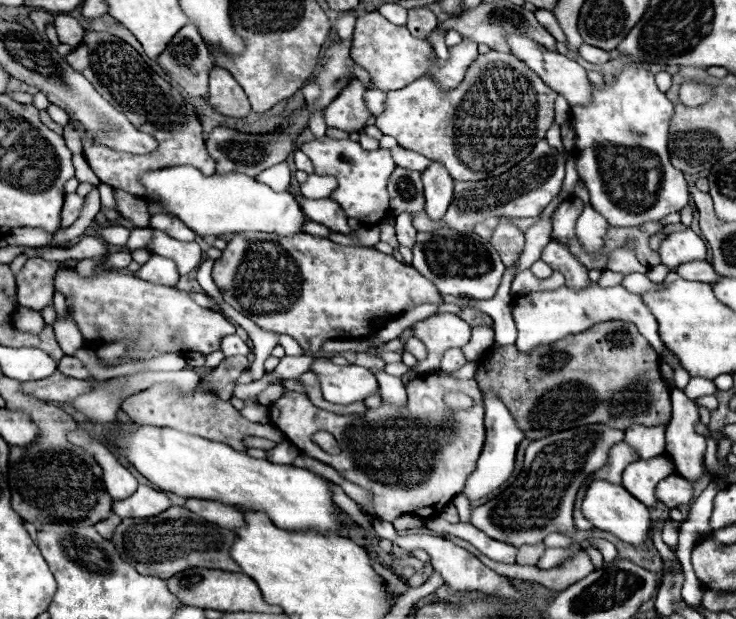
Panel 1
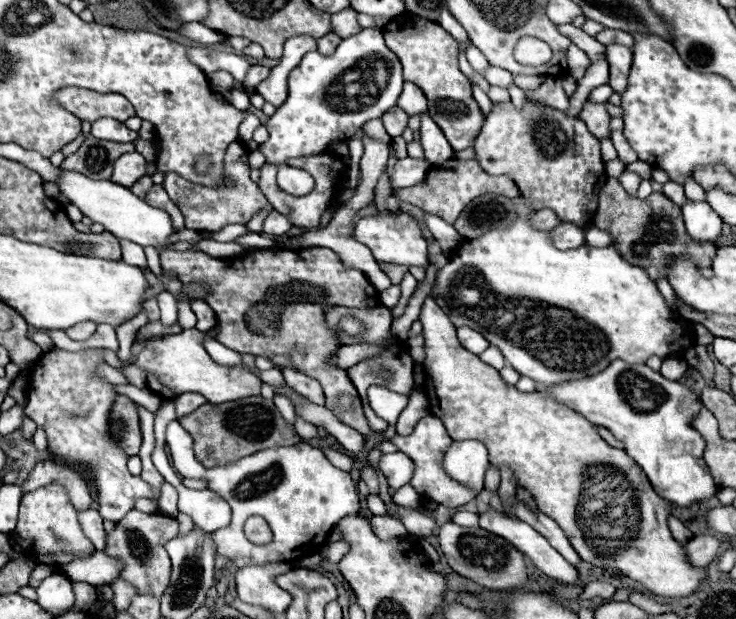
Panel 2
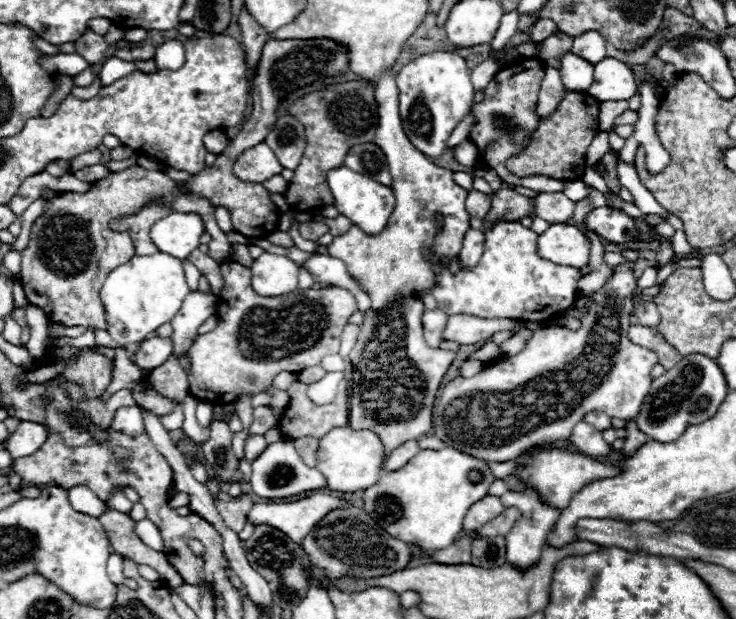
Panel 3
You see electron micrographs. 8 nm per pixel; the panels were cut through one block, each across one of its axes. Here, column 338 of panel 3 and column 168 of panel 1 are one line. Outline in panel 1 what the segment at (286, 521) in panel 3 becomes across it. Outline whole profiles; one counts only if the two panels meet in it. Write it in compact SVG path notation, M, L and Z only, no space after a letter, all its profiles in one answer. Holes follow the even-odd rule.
M138 486L138 490L124 500L114 502L114 514L120 518L148 518L156 516L172 506L170 498L164 492L158 492L150 486Z

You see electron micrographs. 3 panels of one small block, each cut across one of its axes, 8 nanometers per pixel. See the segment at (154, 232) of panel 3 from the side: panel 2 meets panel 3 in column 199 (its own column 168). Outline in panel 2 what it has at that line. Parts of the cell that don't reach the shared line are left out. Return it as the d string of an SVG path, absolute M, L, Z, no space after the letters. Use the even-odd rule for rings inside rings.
M62 170L62 178L56 182L56 186L60 188L62 194L66 194L66 198L74 206L80 208L80 212L84 216L92 218L92 222L102 224L116 238L130 240L140 246L154 246L154 248L172 244L170 236L174 234L174 228L172 228L170 216L164 210L146 204L142 198L134 196L128 188L114 184L110 180L90 180L78 172L64 172L64 170Z

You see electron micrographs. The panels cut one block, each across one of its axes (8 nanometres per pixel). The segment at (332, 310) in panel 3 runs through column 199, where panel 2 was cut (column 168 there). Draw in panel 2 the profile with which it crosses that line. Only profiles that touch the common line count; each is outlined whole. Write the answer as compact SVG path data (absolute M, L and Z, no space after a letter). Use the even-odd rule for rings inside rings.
M192 328L192 330L182 330L180 334L158 336L152 340L136 338L136 342L144 344L144 350L138 354L136 366L146 370L148 388L162 398L170 398L170 392L172 394L196 392L196 394L202 394L210 404L222 404L222 402L230 402L238 398L258 396L262 388L262 380L242 368L226 368L216 364L204 350L206 336L215 338L216 328L206 332Z

